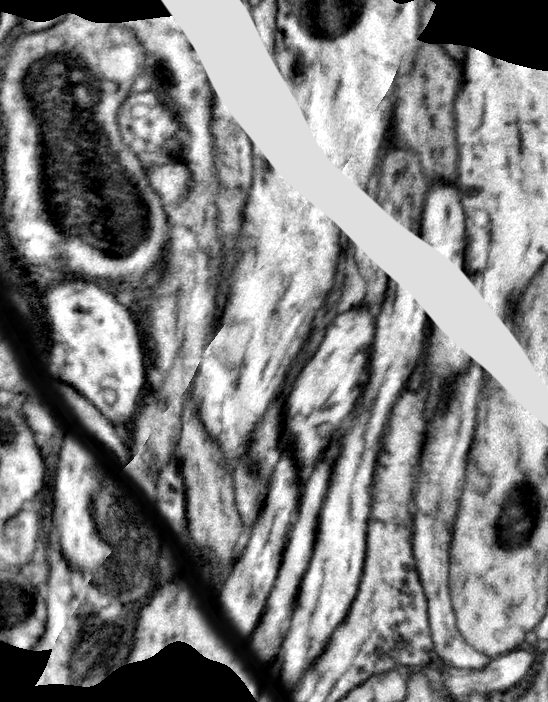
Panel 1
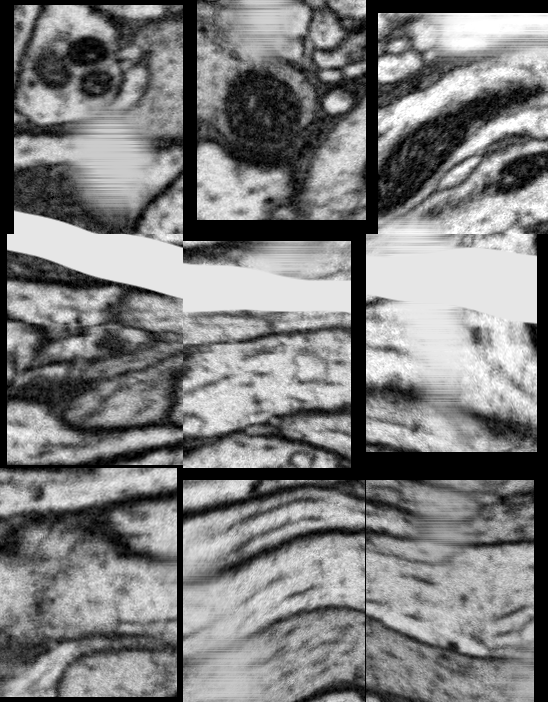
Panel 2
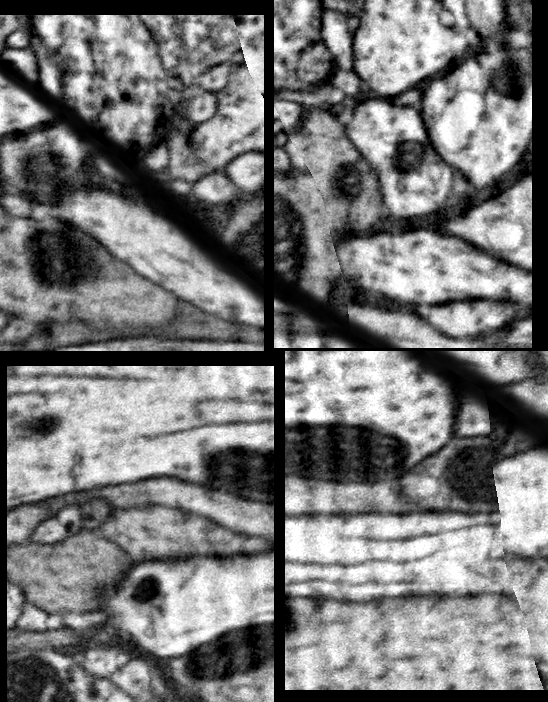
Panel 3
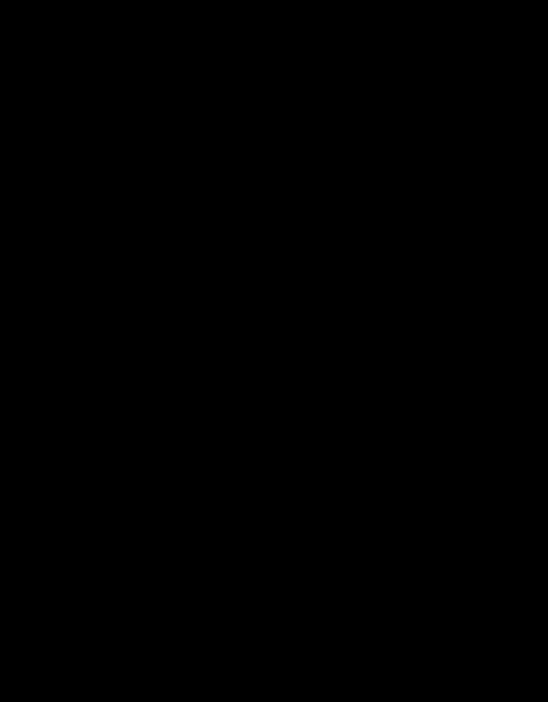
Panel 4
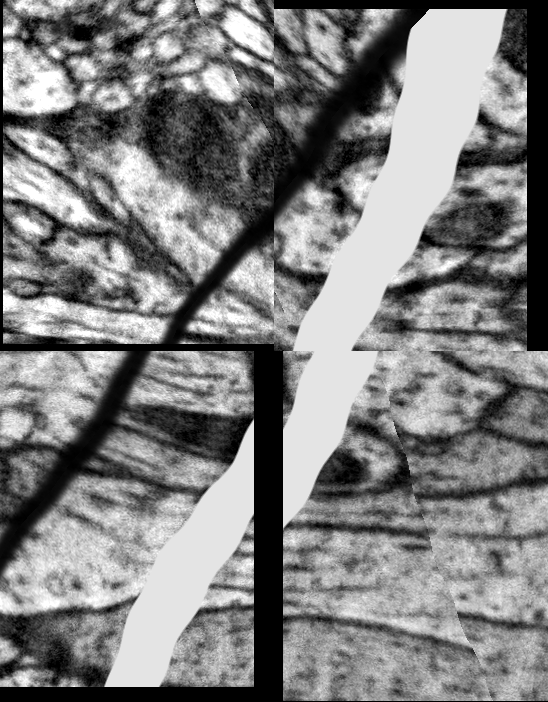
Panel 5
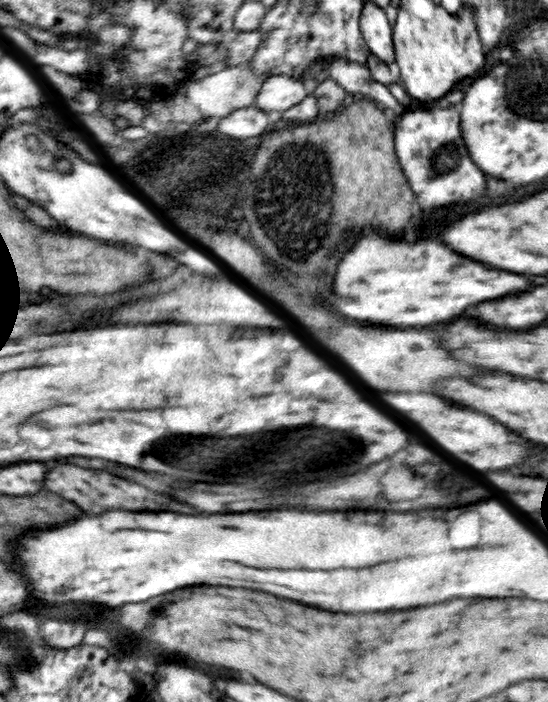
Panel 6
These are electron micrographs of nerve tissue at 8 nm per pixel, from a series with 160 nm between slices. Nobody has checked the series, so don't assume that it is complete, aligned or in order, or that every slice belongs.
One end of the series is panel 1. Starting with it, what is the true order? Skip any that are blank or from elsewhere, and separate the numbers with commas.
1, 2, 5, 6, 3

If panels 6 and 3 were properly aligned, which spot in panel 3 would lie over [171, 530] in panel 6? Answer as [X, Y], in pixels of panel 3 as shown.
[208, 566]

